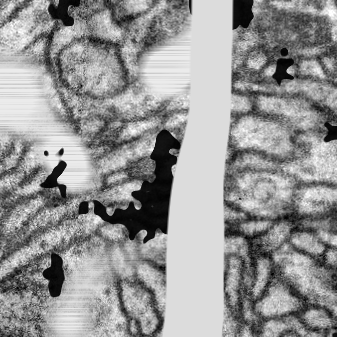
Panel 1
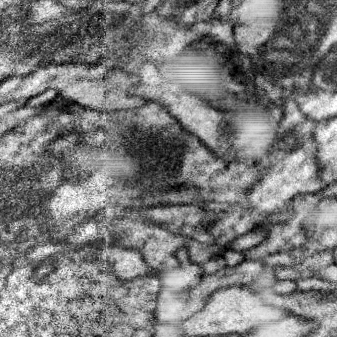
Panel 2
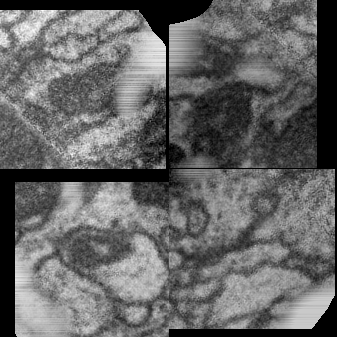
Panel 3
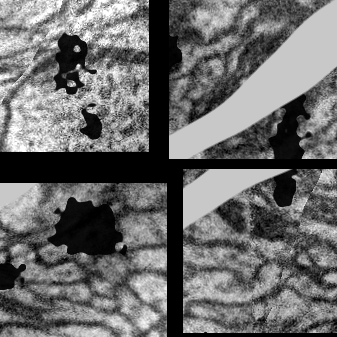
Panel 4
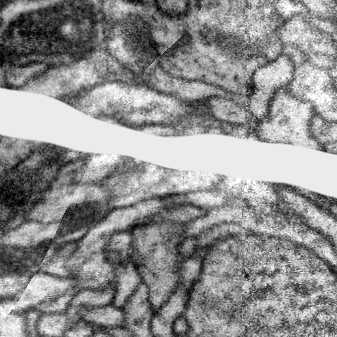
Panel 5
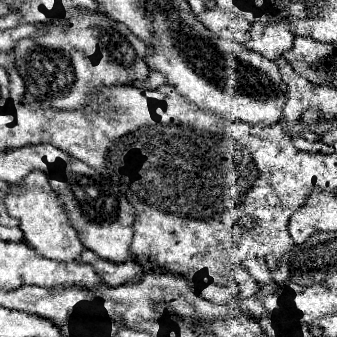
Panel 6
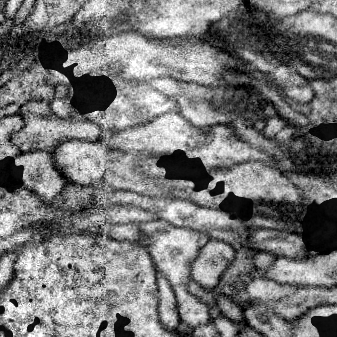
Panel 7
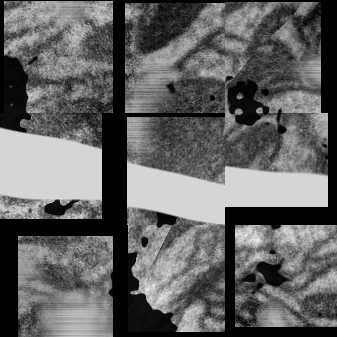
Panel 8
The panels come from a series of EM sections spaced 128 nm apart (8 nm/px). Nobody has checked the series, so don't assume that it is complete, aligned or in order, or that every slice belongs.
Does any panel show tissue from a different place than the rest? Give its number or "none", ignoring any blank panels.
none

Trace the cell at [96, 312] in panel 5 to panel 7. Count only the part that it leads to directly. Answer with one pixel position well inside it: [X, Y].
[226, 330]

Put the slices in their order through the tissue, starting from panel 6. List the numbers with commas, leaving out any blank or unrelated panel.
6, 8, 3, 2, 4, 7, 5, 1

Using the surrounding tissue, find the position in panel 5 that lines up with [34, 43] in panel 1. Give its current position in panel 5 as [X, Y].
[311, 15]

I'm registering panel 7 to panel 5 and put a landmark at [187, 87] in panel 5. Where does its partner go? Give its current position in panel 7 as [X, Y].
[164, 120]

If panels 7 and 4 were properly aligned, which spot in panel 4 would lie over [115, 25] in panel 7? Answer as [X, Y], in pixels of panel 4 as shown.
[240, 221]

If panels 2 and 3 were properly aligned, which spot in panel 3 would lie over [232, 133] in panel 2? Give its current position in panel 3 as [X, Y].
[112, 202]

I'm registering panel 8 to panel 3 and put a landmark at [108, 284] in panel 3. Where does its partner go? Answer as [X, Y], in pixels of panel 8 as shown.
[276, 162]

